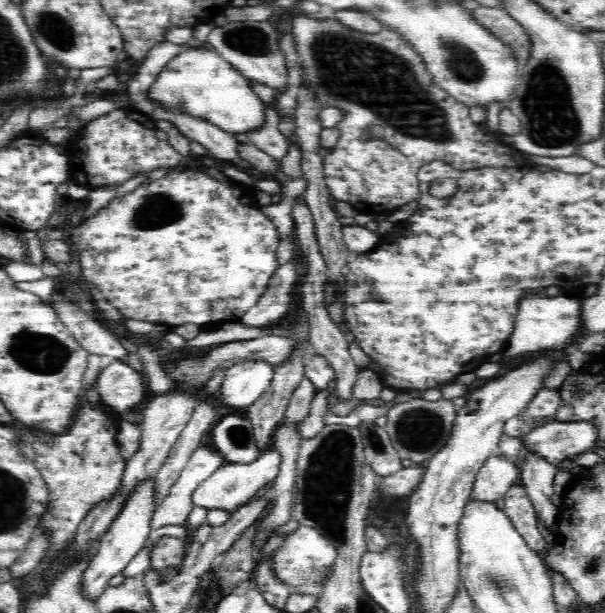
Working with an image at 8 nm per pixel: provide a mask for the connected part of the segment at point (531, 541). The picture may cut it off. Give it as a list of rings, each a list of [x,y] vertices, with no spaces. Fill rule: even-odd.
[[[519,482],[510,487],[502,498],[504,499],[504,513],[508,515],[518,533],[522,535],[524,542],[532,551],[543,554],[544,538],[541,534],[534,504],[530,503],[526,488]]]

